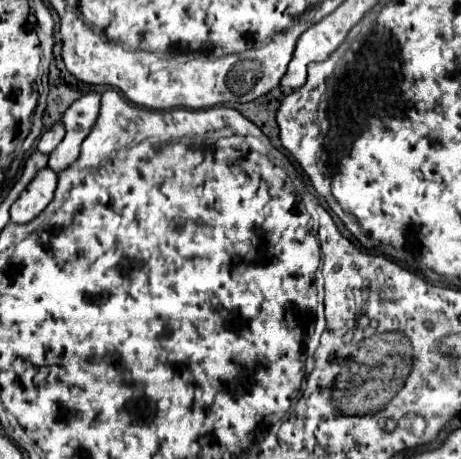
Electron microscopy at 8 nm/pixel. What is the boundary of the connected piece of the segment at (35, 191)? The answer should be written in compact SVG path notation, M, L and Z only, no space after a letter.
M44 167L38 171L38 175L32 179L32 189L24 189L18 201L10 207L10 217L14 223L28 223L34 217L38 217L46 205L52 201L56 191L56 173L50 167Z

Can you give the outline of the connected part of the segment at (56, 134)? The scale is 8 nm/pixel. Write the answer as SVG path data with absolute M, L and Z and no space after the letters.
M56 121L46 133L42 133L42 137L40 137L40 141L38 141L38 151L50 155L50 153L56 149L56 145L62 141L64 133L66 133L66 131L64 131L64 125L62 125L60 121Z

